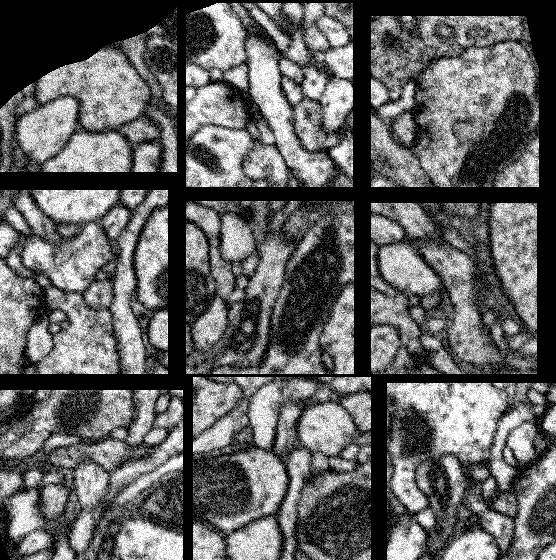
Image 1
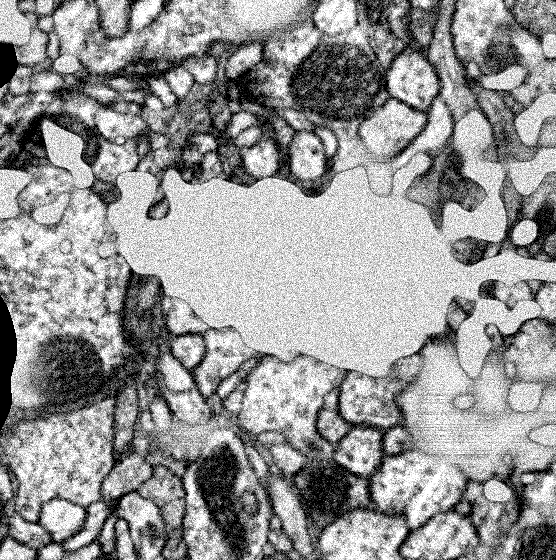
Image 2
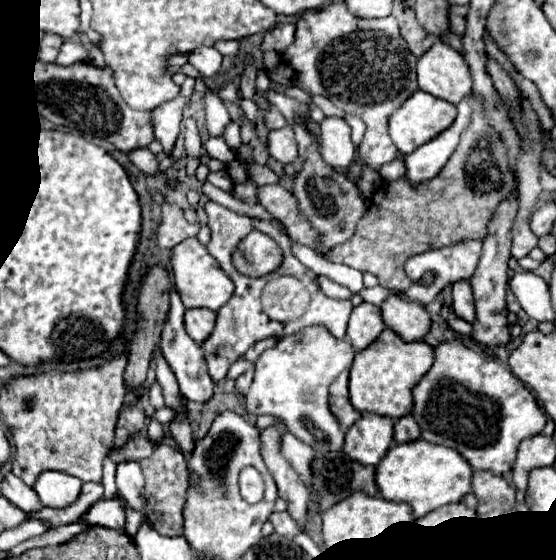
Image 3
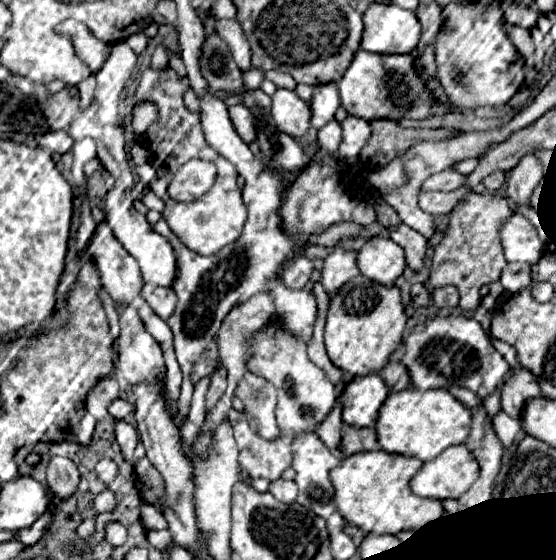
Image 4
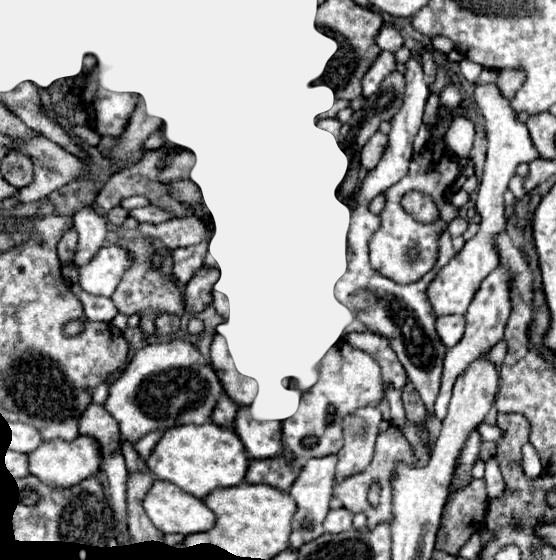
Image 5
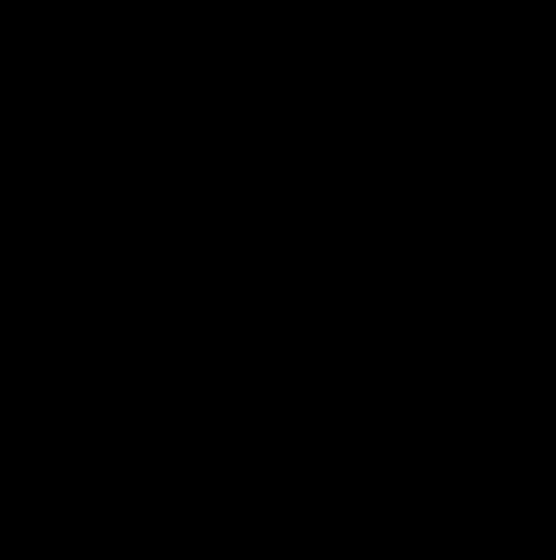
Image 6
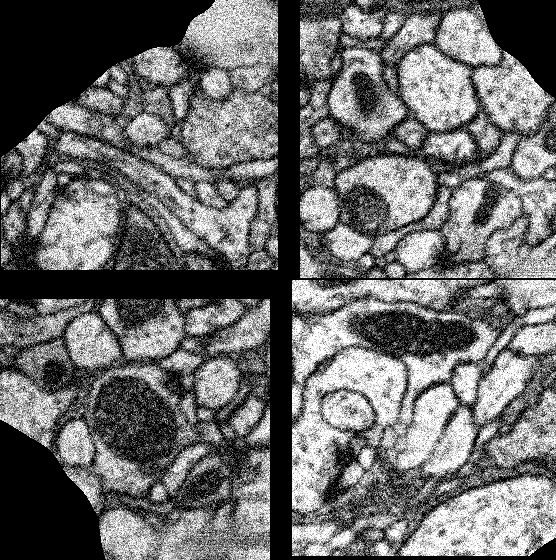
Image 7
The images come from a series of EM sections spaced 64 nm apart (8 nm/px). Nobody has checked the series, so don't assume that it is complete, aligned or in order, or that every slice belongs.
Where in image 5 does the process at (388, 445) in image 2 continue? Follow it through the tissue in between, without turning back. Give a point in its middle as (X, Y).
(223, 415)

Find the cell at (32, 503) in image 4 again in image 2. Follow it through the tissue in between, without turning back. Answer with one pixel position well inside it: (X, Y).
(63, 520)

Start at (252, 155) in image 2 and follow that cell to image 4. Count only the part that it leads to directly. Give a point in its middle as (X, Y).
(245, 127)

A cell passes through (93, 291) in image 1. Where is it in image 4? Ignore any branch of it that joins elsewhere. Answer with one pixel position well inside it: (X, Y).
(447, 297)

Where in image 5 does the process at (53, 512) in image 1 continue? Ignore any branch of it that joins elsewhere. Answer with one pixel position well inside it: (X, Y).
(16, 169)

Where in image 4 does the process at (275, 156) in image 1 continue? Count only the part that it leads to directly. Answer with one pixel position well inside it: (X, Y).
(259, 395)

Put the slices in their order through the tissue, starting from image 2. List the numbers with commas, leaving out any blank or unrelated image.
2, 3, 5, 4, 7, 1

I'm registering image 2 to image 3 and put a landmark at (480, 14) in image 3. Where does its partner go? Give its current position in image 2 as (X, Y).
(449, 20)

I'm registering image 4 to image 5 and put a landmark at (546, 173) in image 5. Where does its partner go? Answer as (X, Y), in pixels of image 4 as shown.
(65, 150)

